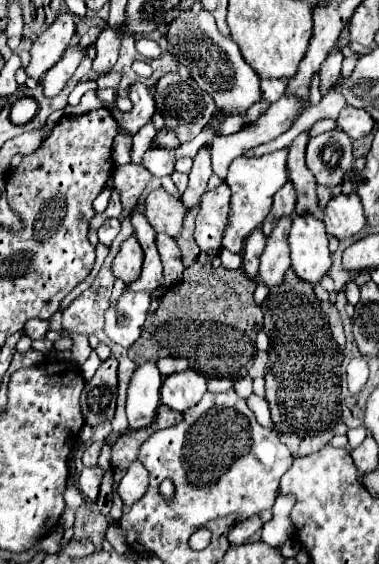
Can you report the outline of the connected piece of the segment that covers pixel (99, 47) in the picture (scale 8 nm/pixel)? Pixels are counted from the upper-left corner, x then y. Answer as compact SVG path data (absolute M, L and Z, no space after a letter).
M106 27L98 41L96 41L96 59L94 59L94 71L98 73L108 73L112 69L112 65L116 63L118 59L118 47L120 47L120 39L118 39L118 31L116 29L110 29Z

